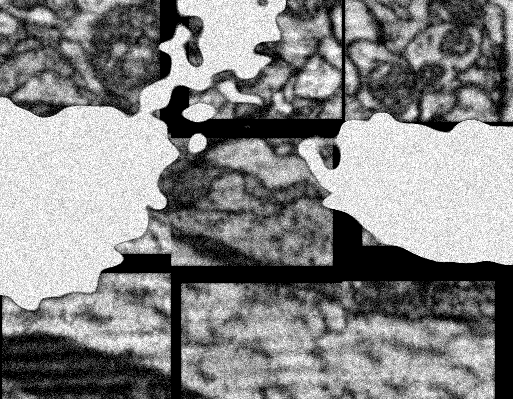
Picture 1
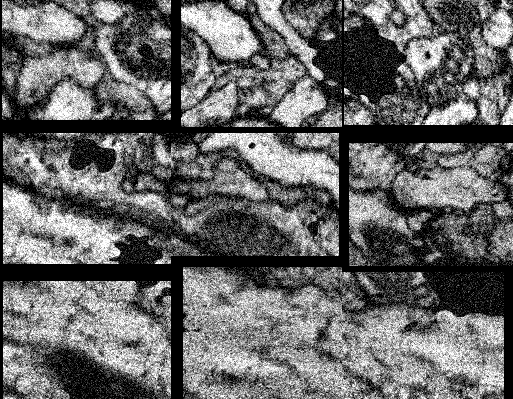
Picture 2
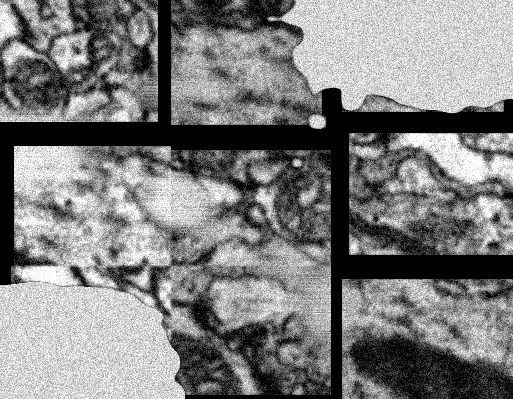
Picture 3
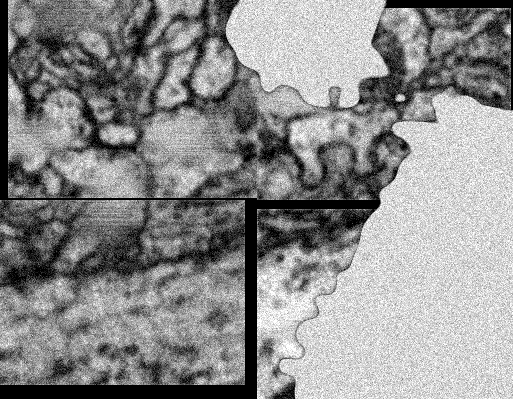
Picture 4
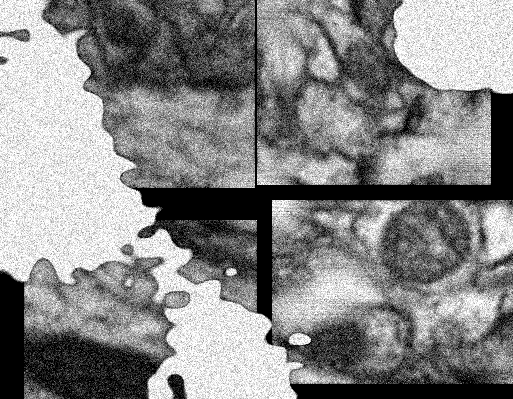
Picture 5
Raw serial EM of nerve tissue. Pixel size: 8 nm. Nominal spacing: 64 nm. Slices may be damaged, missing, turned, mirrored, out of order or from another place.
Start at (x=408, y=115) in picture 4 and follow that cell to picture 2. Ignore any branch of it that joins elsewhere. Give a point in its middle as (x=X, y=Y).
(x=69, y=104)

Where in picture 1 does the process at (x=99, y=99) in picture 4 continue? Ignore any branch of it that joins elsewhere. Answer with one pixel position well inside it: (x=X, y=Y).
(x=432, y=105)

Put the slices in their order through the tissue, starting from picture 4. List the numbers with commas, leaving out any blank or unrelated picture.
4, 5, 1, 3, 2

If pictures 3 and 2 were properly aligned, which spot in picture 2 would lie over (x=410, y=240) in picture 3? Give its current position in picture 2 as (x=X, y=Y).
(x=227, y=247)

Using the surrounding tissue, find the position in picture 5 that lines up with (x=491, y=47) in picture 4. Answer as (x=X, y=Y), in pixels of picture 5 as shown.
(x=283, y=229)

